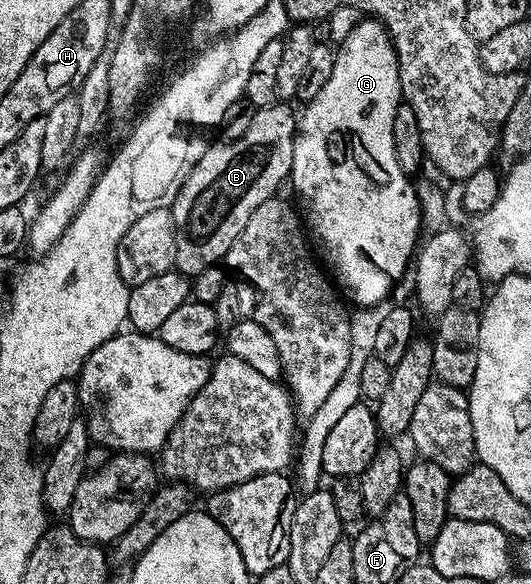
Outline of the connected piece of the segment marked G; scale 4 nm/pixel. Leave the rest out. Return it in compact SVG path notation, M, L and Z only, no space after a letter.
M362 18L358 22L358 26L354 26L354 30L350 30L350 34L346 34L346 38L339 41L335 53L334 71L330 73L326 86L322 86L318 98L309 100L303 105L304 113L302 111L299 113L290 179L299 202L301 200L312 211L308 220L306 216L306 224L310 232L310 227L312 227L312 232L316 235L317 242L320 243L320 252L324 255L325 260L323 263L327 265L330 272L330 267L332 267L331 275L334 277L335 283L343 289L346 296L346 291L348 291L347 299L349 301L352 299L353 305L359 306L361 309L369 309L373 305L387 301L397 281L410 268L410 261L413 259L418 248L418 241L421 239L419 200L416 197L415 187L410 183L406 173L398 166L398 158L394 154L394 114L402 103L402 93L400 90L400 63L396 57L396 48L392 44L392 37L388 35L388 29L375 18Z

